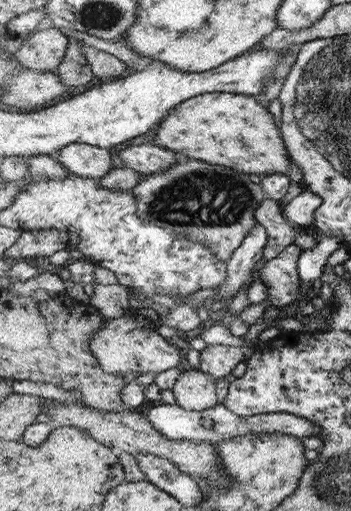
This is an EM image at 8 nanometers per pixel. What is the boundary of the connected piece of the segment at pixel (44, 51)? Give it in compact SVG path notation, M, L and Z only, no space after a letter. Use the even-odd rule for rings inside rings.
M59 28L38 30L24 41L16 59L30 70L58 71L69 51L70 42L71 38Z

